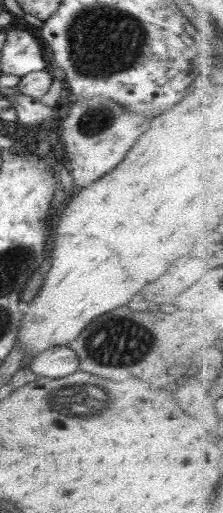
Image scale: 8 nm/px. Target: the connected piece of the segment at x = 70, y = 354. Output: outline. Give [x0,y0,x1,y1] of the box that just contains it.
[27,345,79,379]

